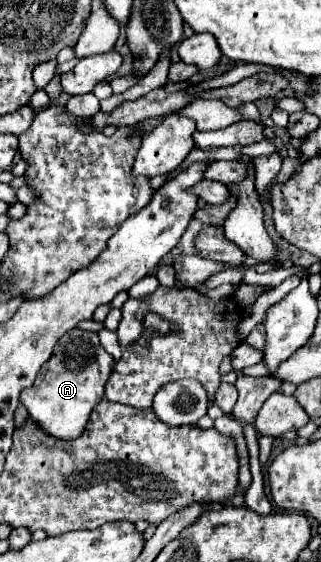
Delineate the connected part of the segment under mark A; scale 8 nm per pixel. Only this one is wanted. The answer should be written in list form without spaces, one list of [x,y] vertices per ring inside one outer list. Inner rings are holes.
[[[86,331],[86,351],[88,351],[86,357],[52,357],[40,369],[34,385],[30,389],[26,389],[26,391],[20,393],[20,403],[28,409],[28,415],[48,435],[52,435],[56,439],[66,439],[66,441],[68,439],[78,439],[84,433],[84,429],[86,429],[86,425],[90,421],[90,413],[102,401],[104,387],[106,387],[106,383],[108,383],[108,379],[110,379],[110,375],[114,371],[116,361],[114,361],[112,355],[108,355],[104,351],[104,347],[100,345],[96,333],[88,333]]]

